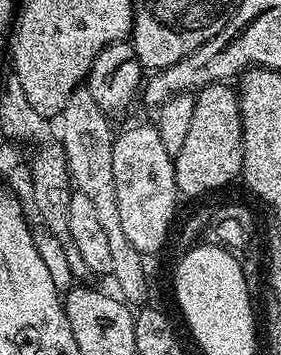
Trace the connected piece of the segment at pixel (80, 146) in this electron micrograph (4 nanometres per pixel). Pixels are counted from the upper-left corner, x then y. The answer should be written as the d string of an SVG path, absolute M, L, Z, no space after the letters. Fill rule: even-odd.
M85 85L74 89L65 107L57 116L50 118L52 132L58 135L66 153L67 170L71 176L74 188L89 195L100 226L108 239L111 249L113 267L111 276L114 277L120 296L130 304L143 300L147 295L147 277L143 265L143 255L136 251L122 230L121 211L118 210L116 180L113 174L112 143L114 131L106 119L106 112L100 107L92 93Z

